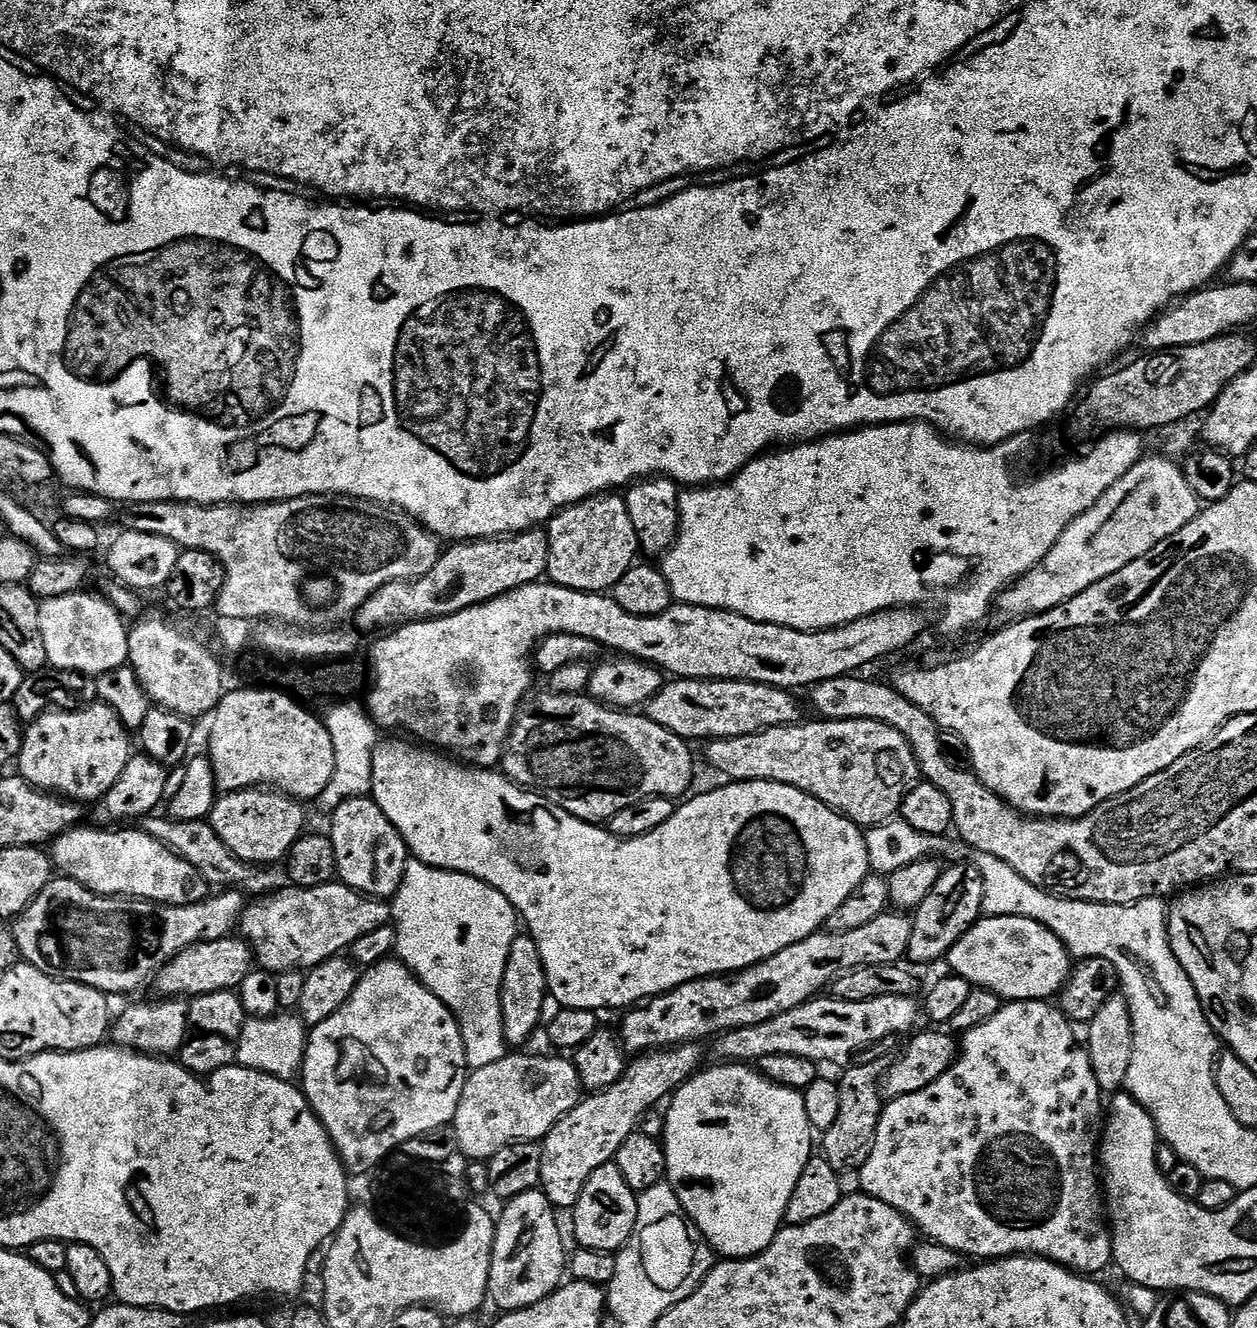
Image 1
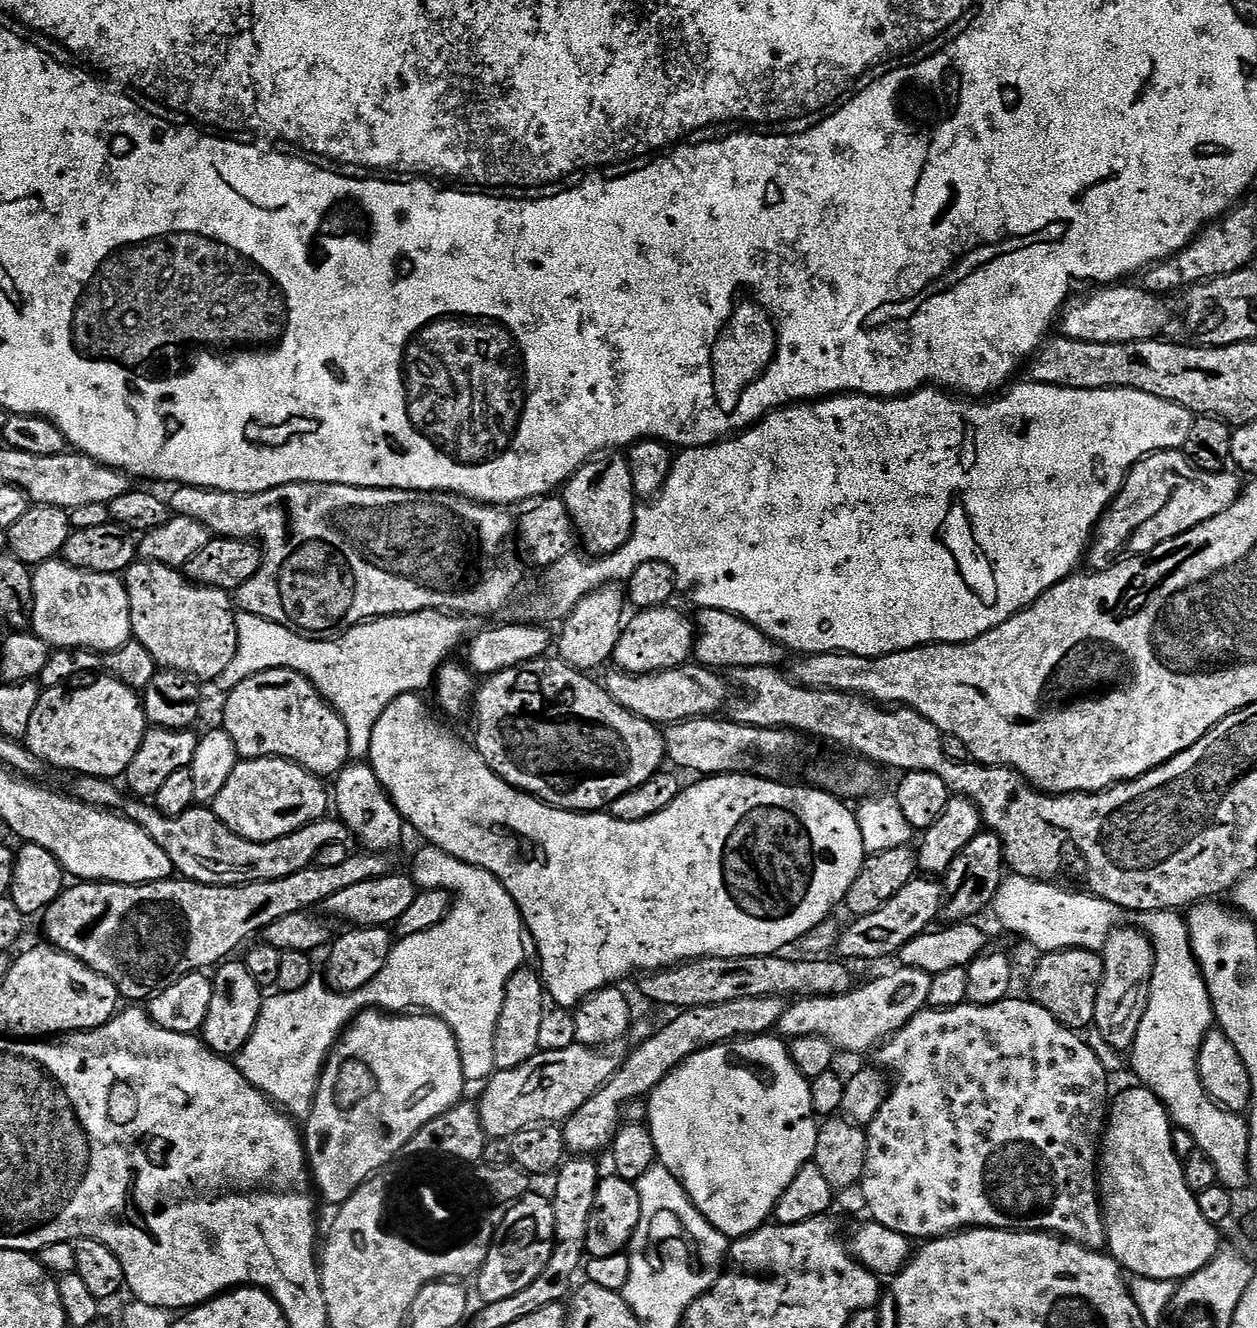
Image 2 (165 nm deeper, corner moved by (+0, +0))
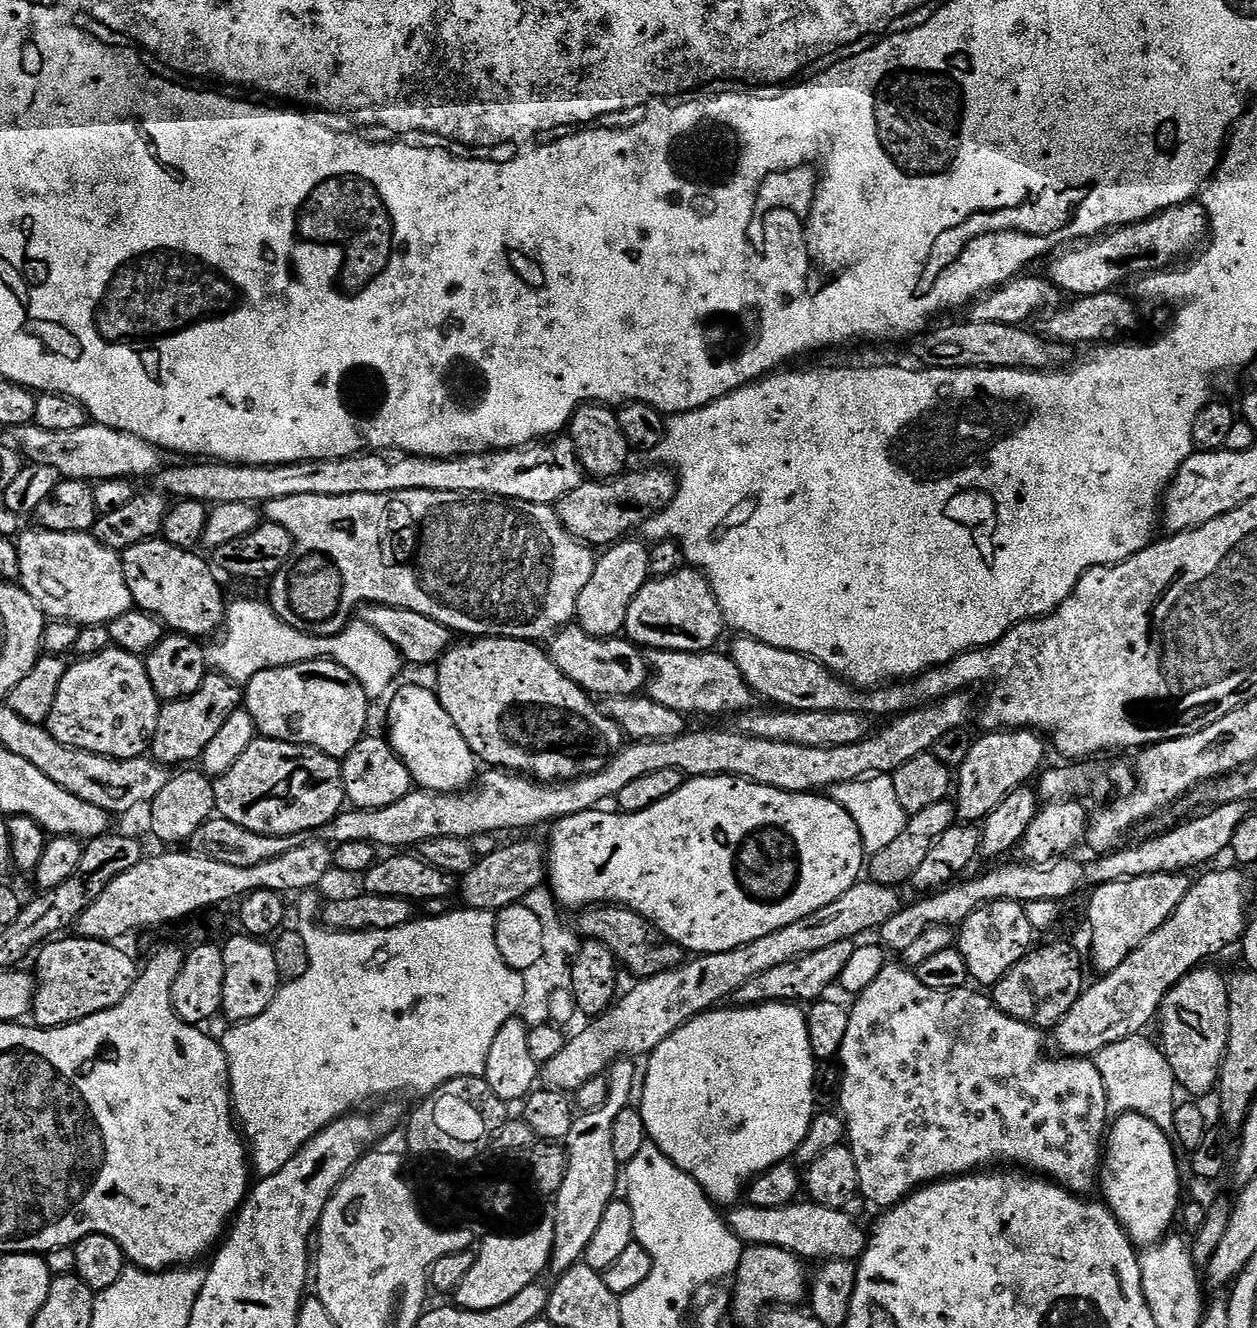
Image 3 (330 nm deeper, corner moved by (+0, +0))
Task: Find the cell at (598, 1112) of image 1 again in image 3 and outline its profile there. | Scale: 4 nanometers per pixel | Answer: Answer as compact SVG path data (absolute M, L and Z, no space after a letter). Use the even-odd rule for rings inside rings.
M856 940L834 942L834 946L826 946L823 950L814 950L814 954L806 954L794 962L786 962L786 966L774 966L774 970L766 970L766 974L758 974L758 978L750 978L742 990L734 997L735 1003L742 1008L755 1008L757 1004L795 1004L808 1006L821 999L828 987L835 985L840 979L842 970L849 962L850 956L857 948Z

